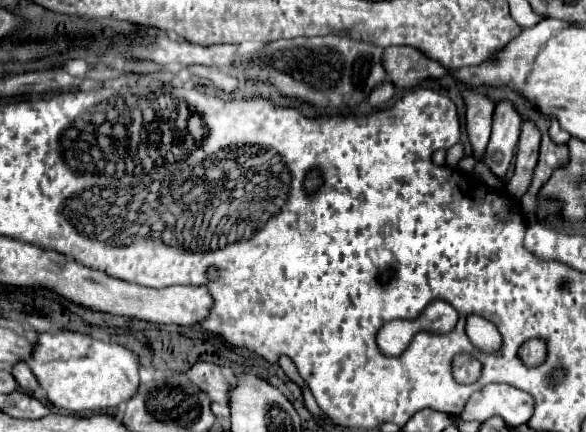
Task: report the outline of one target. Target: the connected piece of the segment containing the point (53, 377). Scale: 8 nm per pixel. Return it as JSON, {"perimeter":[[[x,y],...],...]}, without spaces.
{"perimeter":[[[39,333],[35,353],[29,359],[29,367],[35,373],[47,399],[63,411],[85,413],[85,411],[105,411],[129,401],[141,381],[139,381],[139,357],[113,343],[105,343],[81,333]]]}

